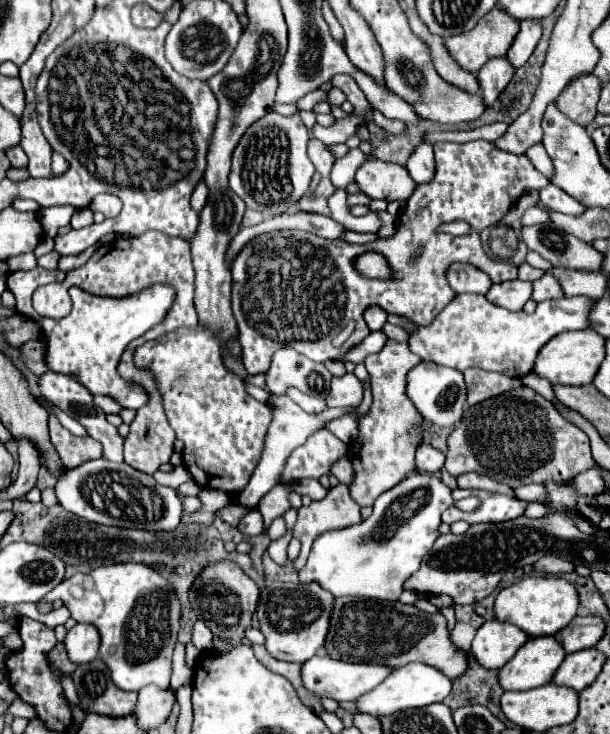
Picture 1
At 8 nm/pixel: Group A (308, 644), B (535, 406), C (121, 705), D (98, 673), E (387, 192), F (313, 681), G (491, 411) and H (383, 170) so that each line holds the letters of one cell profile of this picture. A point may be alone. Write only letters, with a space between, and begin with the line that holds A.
A
B G
C D
E H
F

